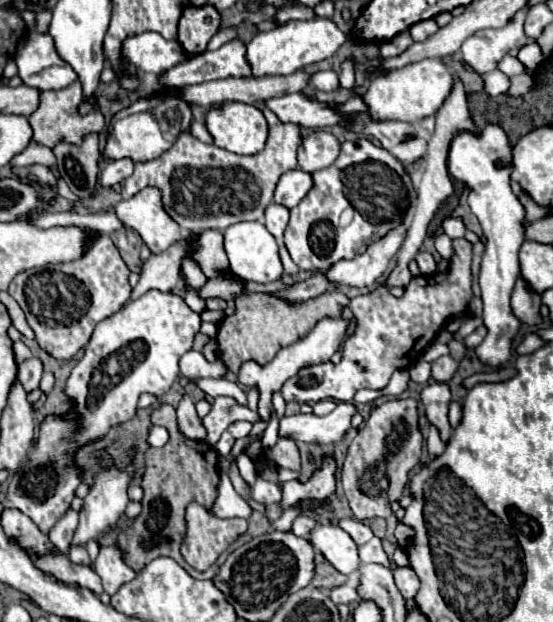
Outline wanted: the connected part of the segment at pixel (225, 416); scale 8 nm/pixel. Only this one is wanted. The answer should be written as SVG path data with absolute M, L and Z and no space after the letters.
M232 397L214 399L210 413L203 419L203 425L207 431L205 441L210 445L216 445L222 431L226 431L226 427L236 419L256 423L260 421L260 415L258 411L252 411L248 407L240 407Z

